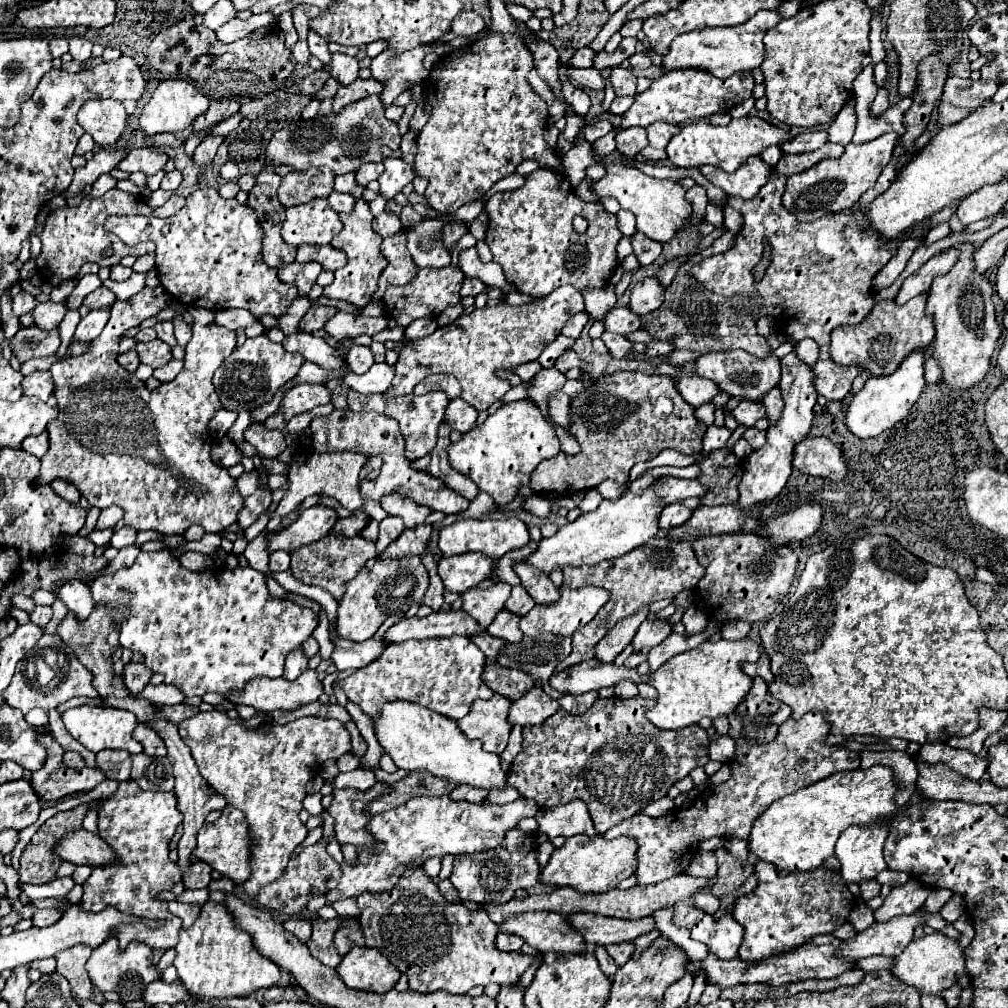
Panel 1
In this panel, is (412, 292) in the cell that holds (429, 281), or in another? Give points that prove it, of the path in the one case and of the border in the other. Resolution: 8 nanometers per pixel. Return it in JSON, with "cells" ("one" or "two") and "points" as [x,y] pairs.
{"cells":"one","points":[[419,287]]}

